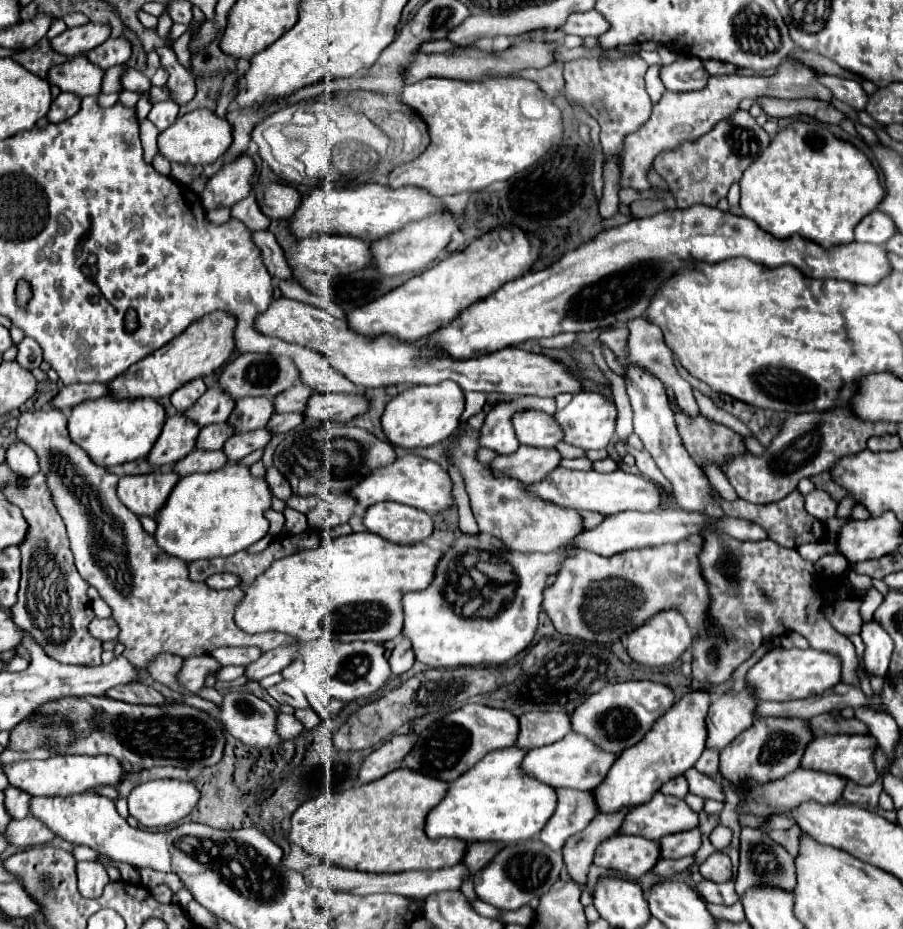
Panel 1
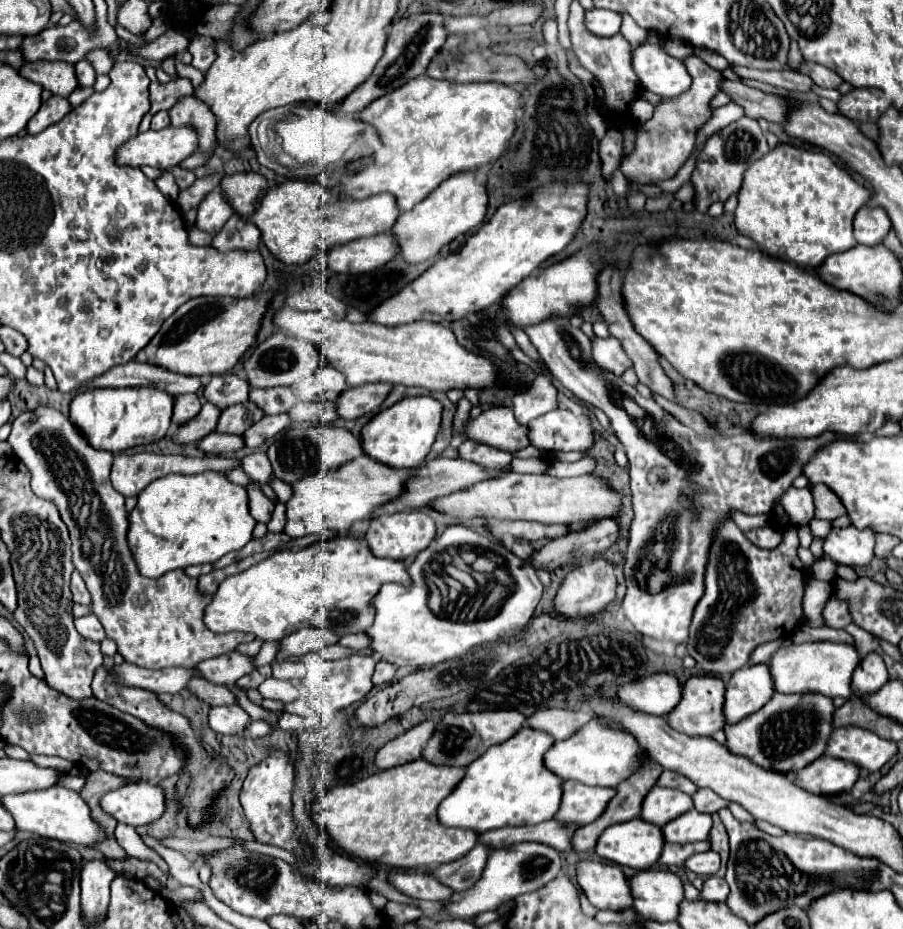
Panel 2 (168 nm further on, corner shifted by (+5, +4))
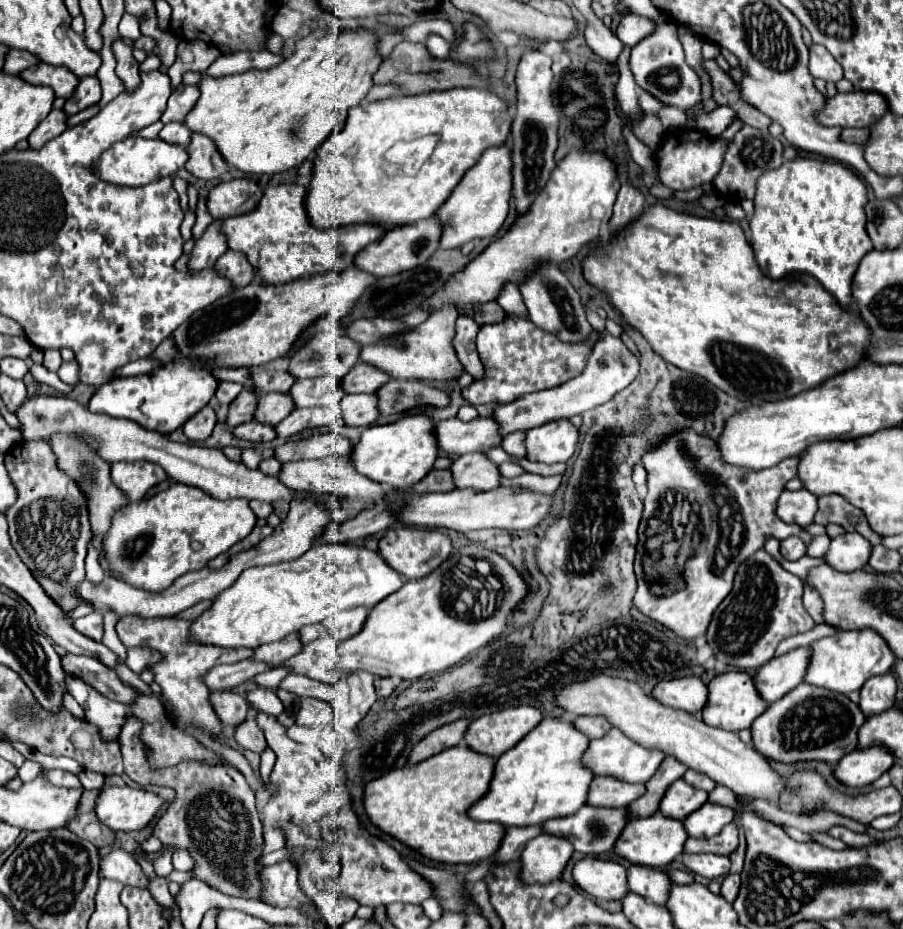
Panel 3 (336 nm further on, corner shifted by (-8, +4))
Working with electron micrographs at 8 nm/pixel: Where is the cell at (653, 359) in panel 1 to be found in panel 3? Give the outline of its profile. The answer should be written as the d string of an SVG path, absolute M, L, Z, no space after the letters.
M606 334L602 338L602 342L598 342L598 346L594 346L594 352L588 360L584 374L580 374L578 378L574 378L558 388L524 394L508 404L498 404L492 412L492 418L498 422L498 426L500 426L498 434L502 438L512 432L526 432L534 426L542 426L542 424L558 420L558 418L572 418L576 414L582 414L586 410L606 404L610 398L614 398L614 394L624 390L636 378L636 374L638 374L638 358L624 346L624 342L620 338Z

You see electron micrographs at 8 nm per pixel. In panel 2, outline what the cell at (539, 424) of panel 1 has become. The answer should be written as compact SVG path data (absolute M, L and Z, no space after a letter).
M493 406L469 420L467 438L517 452L529 444L529 428L515 420L511 408Z

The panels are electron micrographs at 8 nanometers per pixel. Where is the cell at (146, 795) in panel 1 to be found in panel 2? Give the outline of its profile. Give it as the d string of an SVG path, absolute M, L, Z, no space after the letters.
M135 782L105 794L105 798L101 798L101 806L119 822L145 826L163 816L165 790L155 782Z

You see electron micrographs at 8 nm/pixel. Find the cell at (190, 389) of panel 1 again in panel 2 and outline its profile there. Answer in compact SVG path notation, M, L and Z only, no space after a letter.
M181 394L175 398L175 406L173 406L173 424L181 424L187 422L189 418L193 418L197 414L197 410L201 408L199 396L197 394Z

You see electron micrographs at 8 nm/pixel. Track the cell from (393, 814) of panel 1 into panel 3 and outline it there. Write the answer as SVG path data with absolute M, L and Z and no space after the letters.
M460 742L458 746L452 746L450 750L444 750L442 754L436 754L426 762L418 762L412 766L406 764L366 784L364 790L366 812L372 824L376 824L380 830L392 834L394 838L398 838L400 842L404 842L406 846L410 846L412 850L430 860L446 864L472 864L486 860L496 854L506 828L498 822L476 822L468 818L468 808L474 806L488 792L490 780L494 776L494 766L496 758L478 754L470 750L464 742Z

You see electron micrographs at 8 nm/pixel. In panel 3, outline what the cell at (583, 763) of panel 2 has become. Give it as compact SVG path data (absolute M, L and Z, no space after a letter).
M612 728L610 734L606 734L606 738L600 738L600 740L592 740L590 742L590 748L586 750L584 754L584 764L596 774L596 776L616 776L624 782L630 782L630 784L636 784L636 782L648 782L654 772L658 770L658 766L662 764L664 760L664 752L662 750L650 750L650 748L644 748L640 744L636 744L634 740L630 740L622 730L618 728Z

